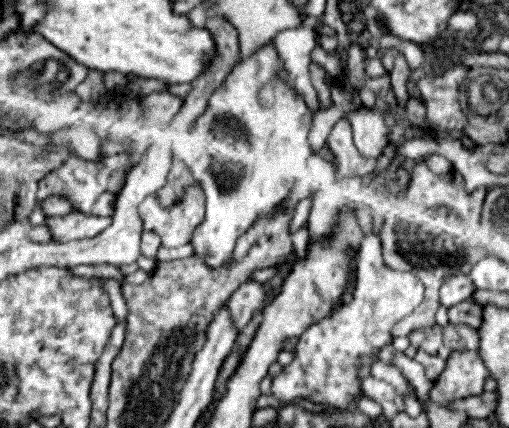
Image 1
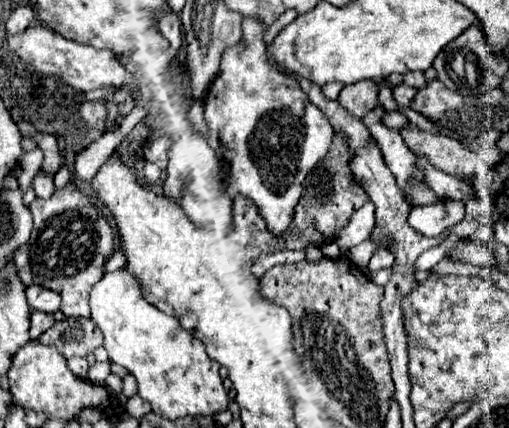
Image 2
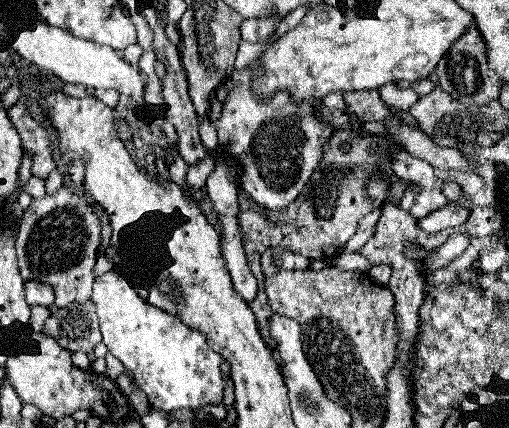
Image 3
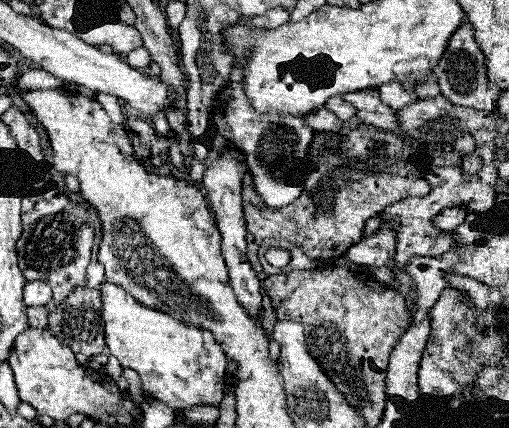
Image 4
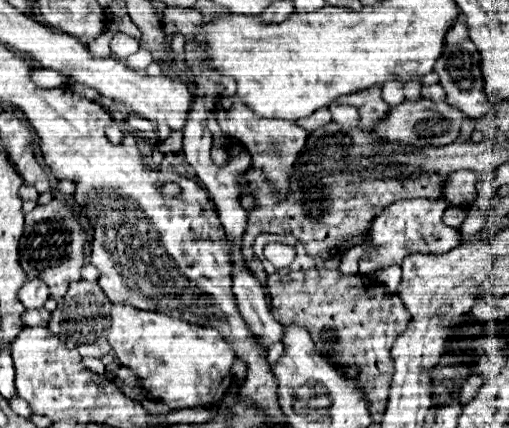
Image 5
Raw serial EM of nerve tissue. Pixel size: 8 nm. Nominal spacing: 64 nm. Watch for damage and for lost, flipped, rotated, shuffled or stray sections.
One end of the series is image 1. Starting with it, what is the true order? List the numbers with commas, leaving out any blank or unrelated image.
1, 2, 3, 4, 5

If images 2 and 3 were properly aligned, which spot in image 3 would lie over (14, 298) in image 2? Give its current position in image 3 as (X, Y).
(12, 292)

